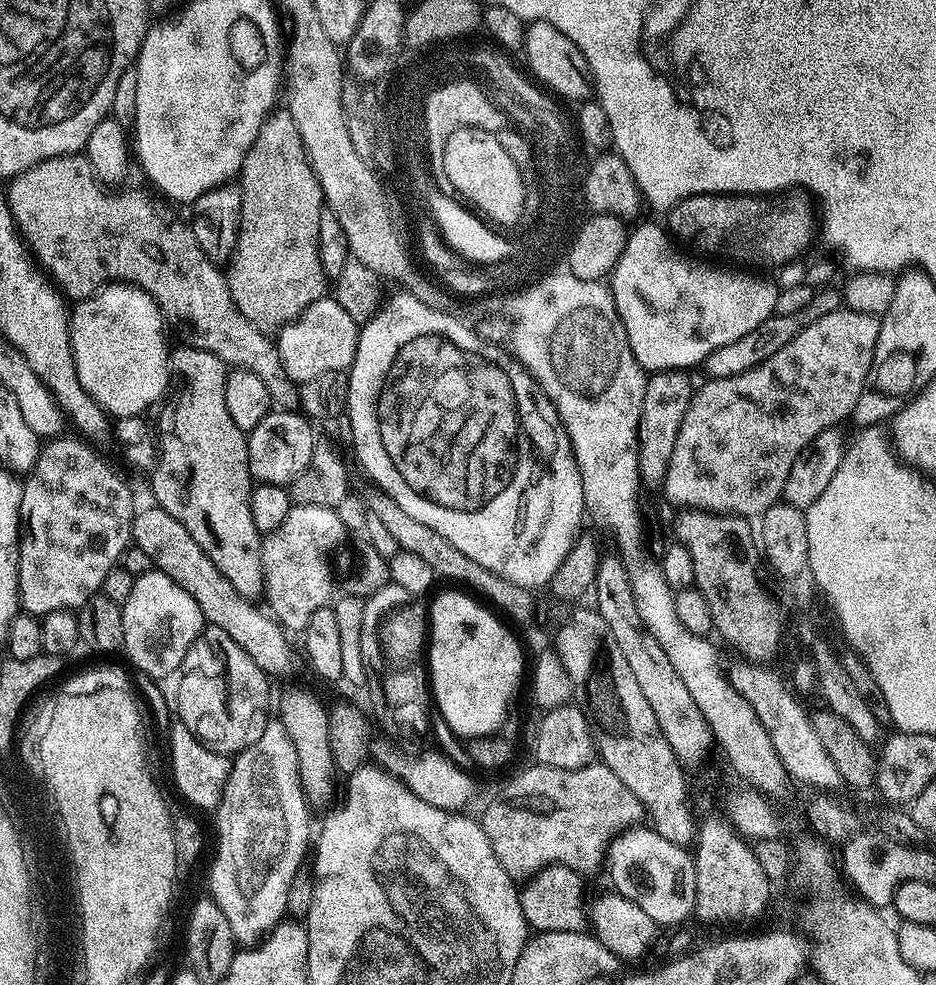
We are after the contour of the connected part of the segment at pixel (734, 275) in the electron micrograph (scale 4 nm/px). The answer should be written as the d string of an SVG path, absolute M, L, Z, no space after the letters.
M640 224L637 228L633 227L628 233L628 241L622 250L622 258L618 258L616 269L613 270L610 277L612 297L616 303L618 314L622 318L622 326L626 326L626 334L630 338L632 348L637 350L643 350L643 348L704 348L703 350L721 348L730 342L738 342L738 338L742 338L742 334L750 334L750 330L762 326L762 322L766 322L766 318L774 315L777 286L775 287L768 280L763 280L760 276L752 277L748 272L731 272L728 268L715 268L712 264L699 264L698 261L691 260L686 253L679 252L672 245L673 237L663 227L661 228L656 224Z

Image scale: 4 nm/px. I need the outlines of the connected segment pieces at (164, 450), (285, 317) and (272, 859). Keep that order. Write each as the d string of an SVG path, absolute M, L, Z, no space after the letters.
M187 346L179 347L173 347L168 357L168 370L170 373L168 391L166 399L163 401L163 404L165 403L164 409L160 412L160 421L155 421L154 424L155 431L158 433L158 455L156 457L156 466L150 473L152 496L156 499L153 501L155 507L166 510L166 514L170 514L170 518L178 518L182 522L182 526L186 526L186 530L190 530L190 538L194 538L194 542L198 542L198 546L202 546L206 558L210 558L210 562L214 562L218 570L226 578L230 578L230 586L234 586L234 590L238 590L238 594L256 598L264 591L264 571L262 570L262 558L260 557L262 534L254 526L254 517L250 515L250 494L254 487L254 481L248 469L248 438L242 429L234 426L234 418L230 418L230 410L226 410L224 387L226 386L229 369L214 354L210 354L206 350L198 350Z
M273 110L264 119L262 126L258 130L258 136L254 138L254 142L242 162L238 173L238 183L240 185L240 232L236 235L236 249L232 252L231 260L227 261L226 264L228 289L240 313L246 318L250 318L250 322L254 322L254 326L258 326L263 332L272 334L283 328L285 324L298 319L314 301L321 299L325 295L324 284L326 285L326 277L318 258L320 213L325 211L326 208L324 192L320 189L320 183L312 172L312 168L308 165L308 156L304 153L304 144L301 142L300 135L298 134L298 126L287 110Z
M269 722L266 730L262 730L262 738L258 742L251 744L244 752L235 753L228 769L226 786L222 790L220 805L214 810L216 816L216 857L212 860L212 869L208 872L208 888L211 899L215 900L216 905L226 914L226 922L230 922L230 930L235 934L237 941L254 942L266 933L270 932L277 924L285 919L284 911L288 908L288 895L292 892L292 879L296 876L296 871L300 868L300 863L304 860L304 851L309 851L310 841L314 836L314 824L312 828L312 816L308 813L309 797L304 791L304 786L300 782L300 766L295 744L290 734L286 732L283 724L279 722Z

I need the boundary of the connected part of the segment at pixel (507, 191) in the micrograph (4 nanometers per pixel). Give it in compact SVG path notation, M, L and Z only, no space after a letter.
M459 128L457 132L450 134L445 148L442 176L444 180L448 179L452 183L451 191L461 201L467 202L493 225L512 225L522 217L524 179L518 166L514 166L514 158L510 158L510 154L502 150L502 142L498 142L496 133L477 128Z

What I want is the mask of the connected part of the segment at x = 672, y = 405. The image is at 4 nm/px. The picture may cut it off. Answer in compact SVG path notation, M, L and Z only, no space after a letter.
M656 372L648 376L646 398L642 398L642 414L638 422L638 470L640 483L645 489L659 489L663 485L670 466L670 456L674 454L674 442L678 439L678 430L682 430L682 418L686 418L686 410L693 395L694 383L684 372Z

